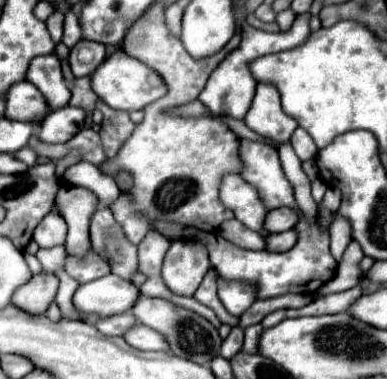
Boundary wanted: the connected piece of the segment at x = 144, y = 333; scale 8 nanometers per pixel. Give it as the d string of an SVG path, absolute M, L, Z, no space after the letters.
M134 326L132 330L128 330L124 334L124 340L138 348L138 350L162 350L162 352L170 352L170 348L166 346L166 338L162 338L162 334L158 334L156 330L150 330L148 326Z

